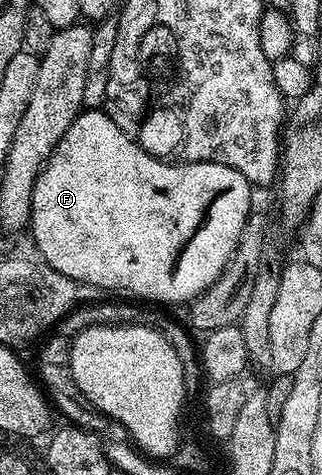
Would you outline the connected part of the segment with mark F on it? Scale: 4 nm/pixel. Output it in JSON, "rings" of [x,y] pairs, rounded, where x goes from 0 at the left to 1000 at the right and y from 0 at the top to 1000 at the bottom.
{"rings":[[[264,227],[239,242],[239,251],[220,261],[220,269],[208,269],[208,278],[196,278],[183,303],[165,316],[165,326],[152,331],[146,345],[127,356],[127,368],[109,379],[109,396],[102,398],[102,446],[90,455],[87,482],[93,486],[102,484],[102,509],[115,516],[118,531],[112,528],[112,533],[121,537],[124,549],[143,552],[158,564],[171,564],[171,573],[196,573],[196,581],[220,581],[220,589],[295,598],[332,615],[351,615],[351,611],[391,611],[394,617],[416,619],[425,627],[453,627],[453,632],[463,634],[453,638],[463,640],[488,640],[475,636],[565,636],[565,640],[584,640],[596,636],[602,627],[615,627],[646,602],[668,598],[680,573],[693,573],[705,547],[730,531],[730,522],[742,514],[742,488],[755,488],[755,472],[770,463],[780,448],[780,436],[773,436],[773,400],[780,402],[780,385],[770,383],[755,368],[742,362],[730,362],[730,354],[705,354],[677,341],[568,341],[540,345],[512,339],[506,333],[469,328],[425,297],[407,286],[394,286],[394,278],[382,278],[382,269],[370,269],[370,261],[357,261],[357,253],[345,253],[345,244],[329,240],[323,229]]]}

